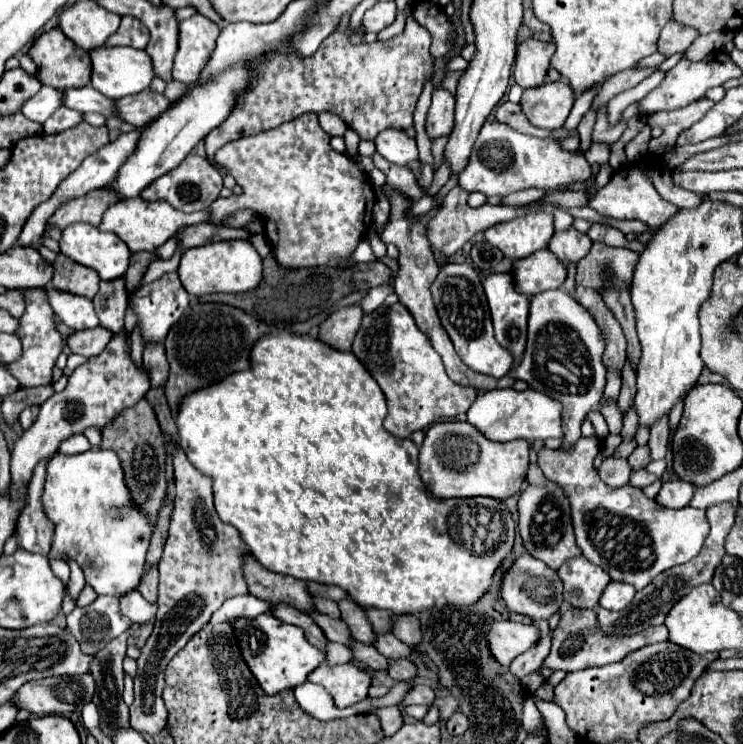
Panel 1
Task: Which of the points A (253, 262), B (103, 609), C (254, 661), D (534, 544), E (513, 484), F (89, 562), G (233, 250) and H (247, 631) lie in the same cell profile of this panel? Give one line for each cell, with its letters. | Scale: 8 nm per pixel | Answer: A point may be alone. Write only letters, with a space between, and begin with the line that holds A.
A G
B
C H
D
E
F

